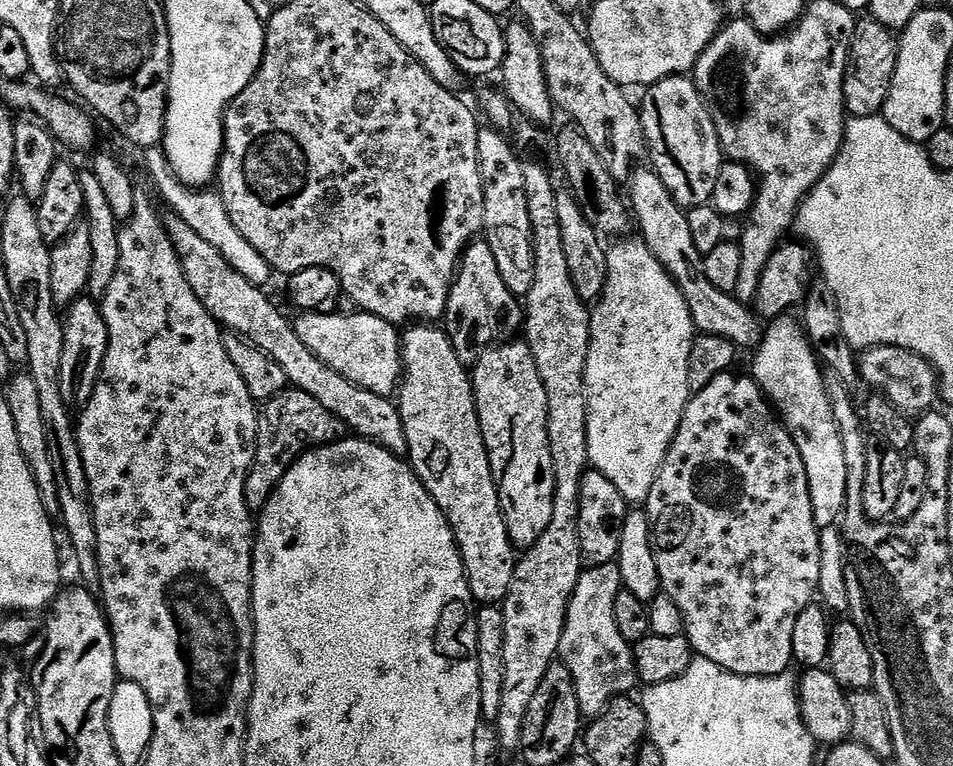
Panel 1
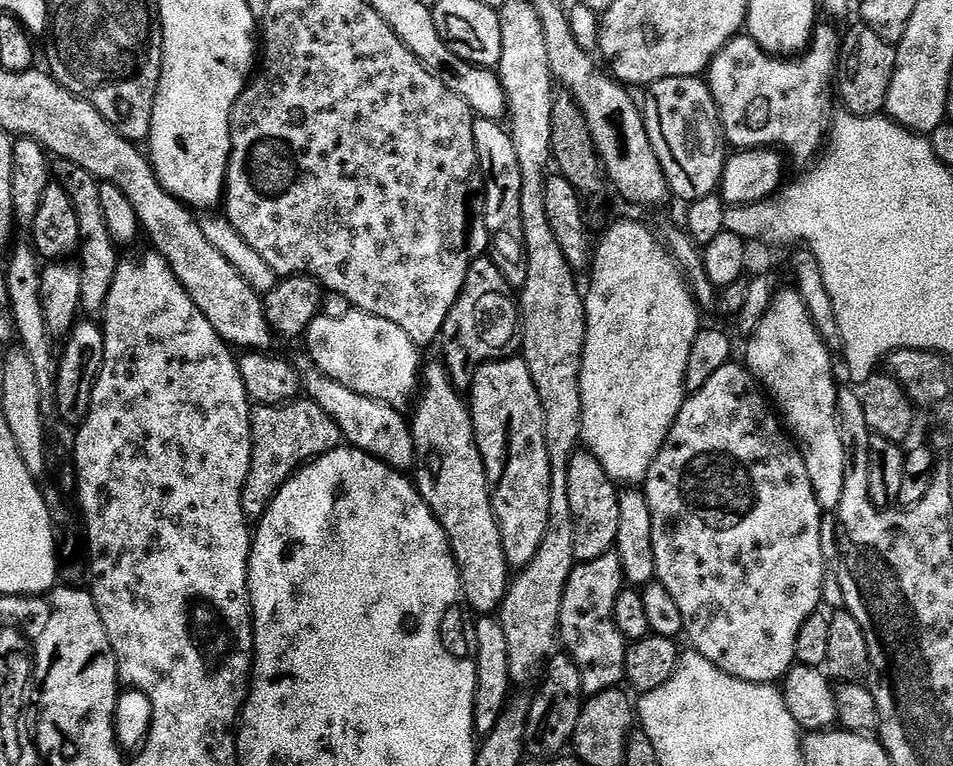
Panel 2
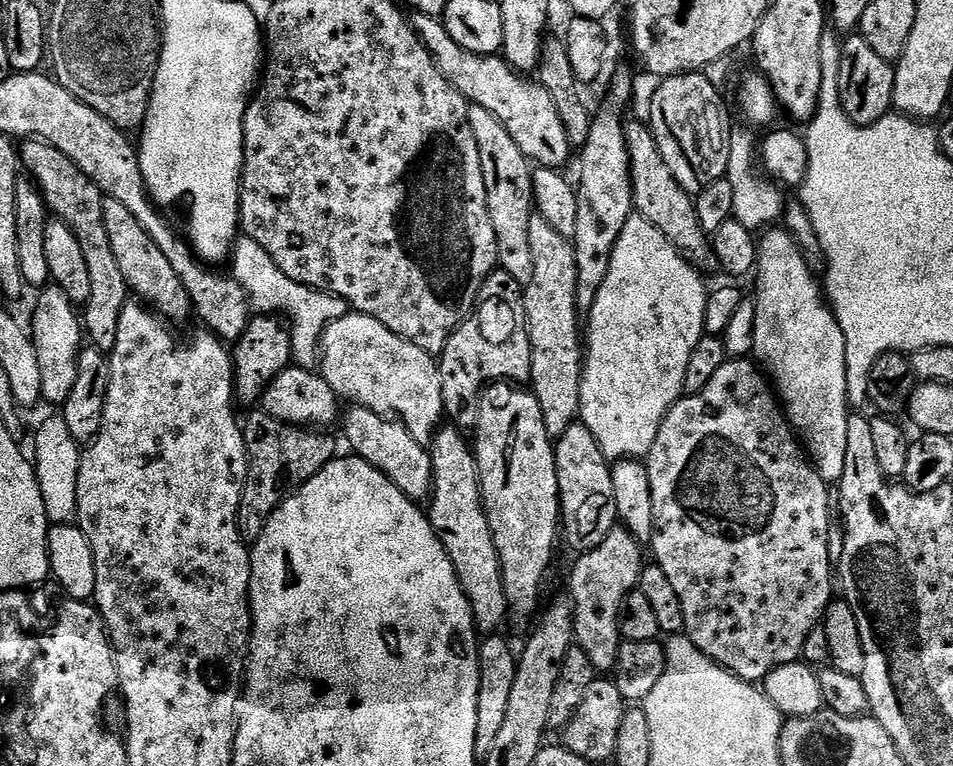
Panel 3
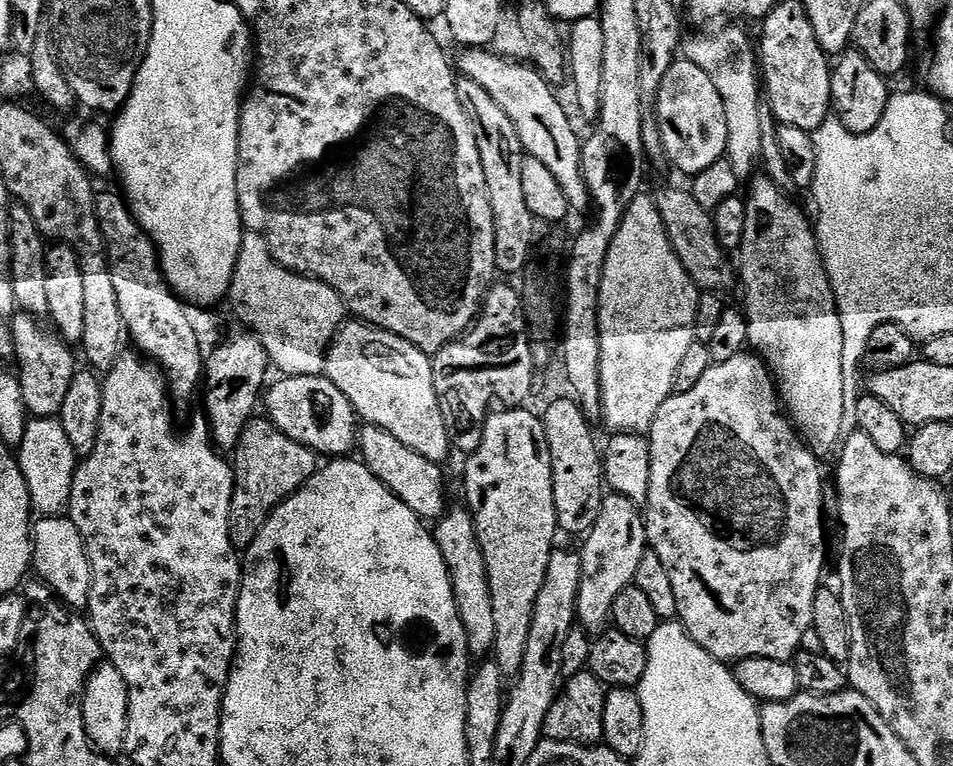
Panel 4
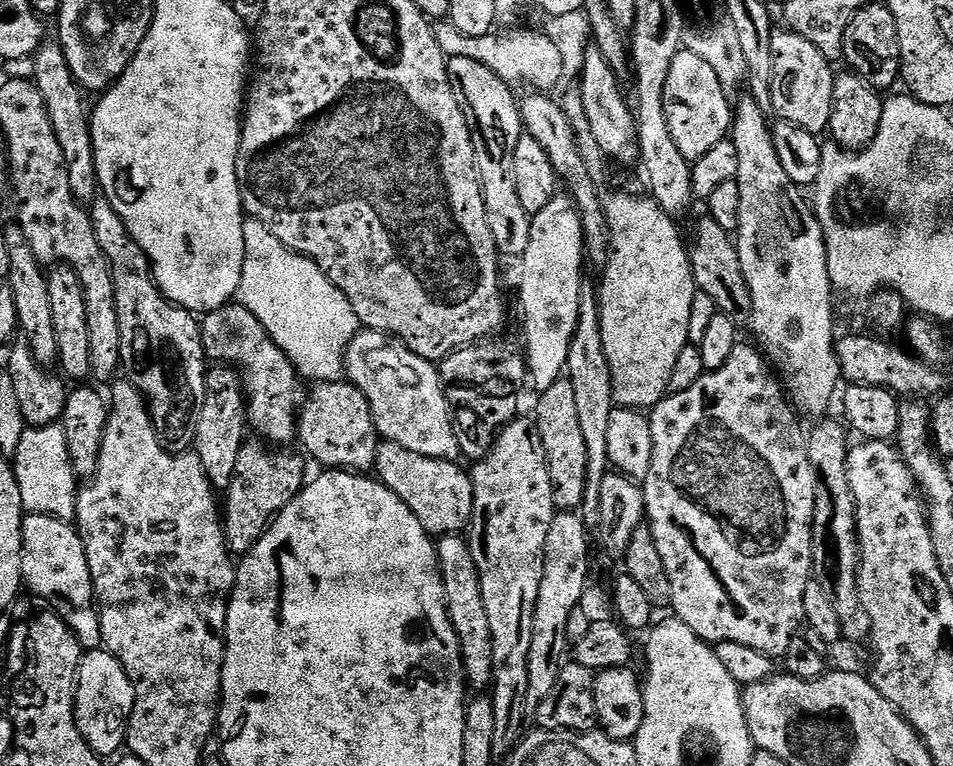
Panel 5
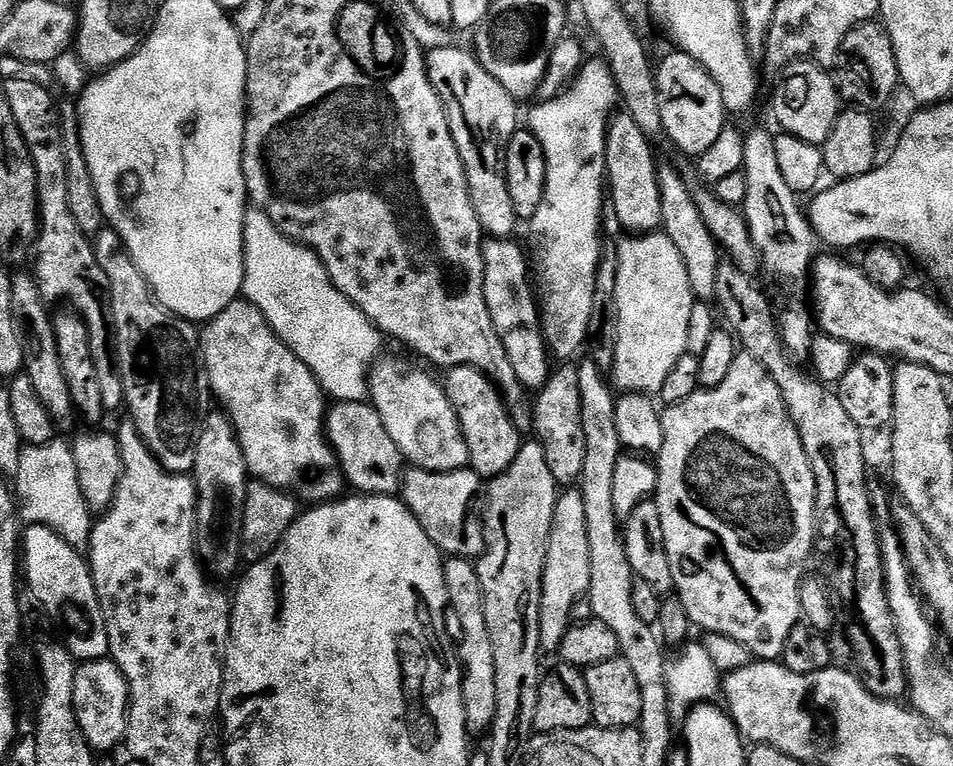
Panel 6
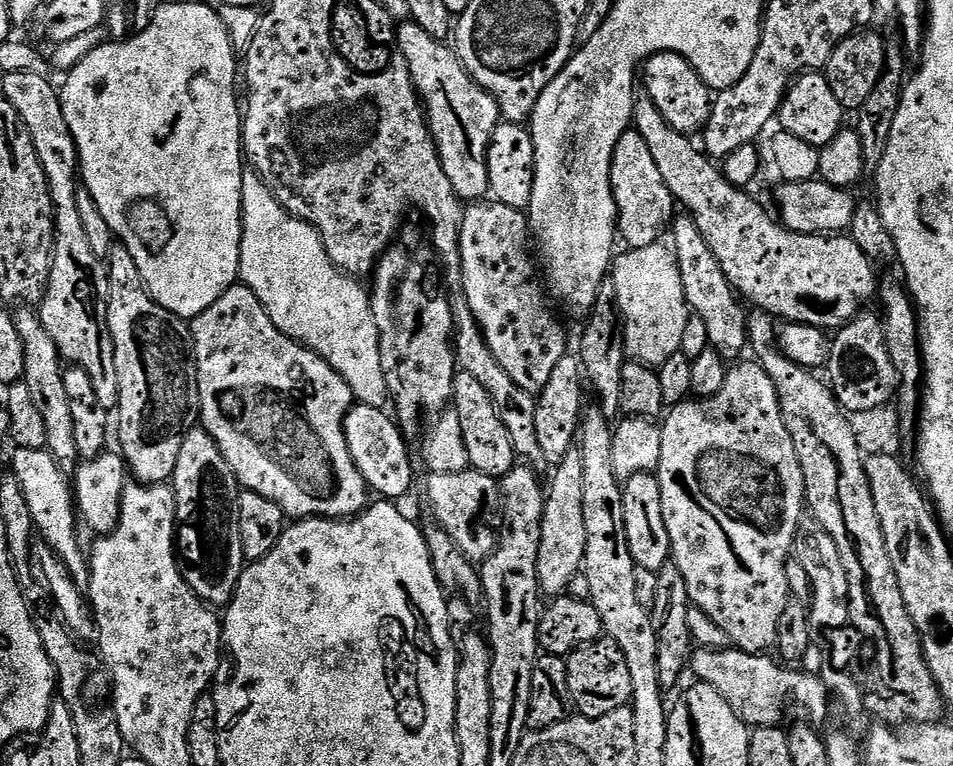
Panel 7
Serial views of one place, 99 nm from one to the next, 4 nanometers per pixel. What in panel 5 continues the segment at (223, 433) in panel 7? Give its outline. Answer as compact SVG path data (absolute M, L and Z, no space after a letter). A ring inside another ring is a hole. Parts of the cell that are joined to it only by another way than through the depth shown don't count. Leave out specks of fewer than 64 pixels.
M229 302L207 313L199 321L199 326L205 357L235 368L243 379L251 431L269 445L291 445L288 443L298 436L298 413L302 407L302 377L292 365L291 358L272 341L262 322L258 322L258 318L239 302Z

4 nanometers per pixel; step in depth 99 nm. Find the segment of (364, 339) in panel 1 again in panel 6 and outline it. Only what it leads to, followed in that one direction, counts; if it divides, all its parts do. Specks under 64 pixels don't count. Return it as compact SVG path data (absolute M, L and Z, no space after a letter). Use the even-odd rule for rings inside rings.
M384 359L371 365L366 377L368 394L372 407L382 418L382 426L386 426L386 434L394 438L394 446L398 446L405 461L431 472L456 472L468 467L466 438L443 387L426 373L407 368L400 360Z

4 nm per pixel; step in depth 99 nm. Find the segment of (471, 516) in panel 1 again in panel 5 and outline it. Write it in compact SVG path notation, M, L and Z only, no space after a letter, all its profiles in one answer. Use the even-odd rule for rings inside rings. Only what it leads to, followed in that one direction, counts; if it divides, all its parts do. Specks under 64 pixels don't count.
M463 535L445 536L436 544L436 557L440 563L444 597L448 603L448 617L460 640L460 657L464 660L467 683L484 690L492 687L494 650L490 638L490 621L486 618L486 602L482 602L482 582L474 562L471 543Z

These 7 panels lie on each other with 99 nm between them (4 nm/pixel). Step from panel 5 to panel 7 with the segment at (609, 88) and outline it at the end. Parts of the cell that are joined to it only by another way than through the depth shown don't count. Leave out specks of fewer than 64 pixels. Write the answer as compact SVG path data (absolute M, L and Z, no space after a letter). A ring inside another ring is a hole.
M635 130L624 132L615 147L612 159L612 193L615 194L617 229L621 239L626 240L627 247L644 249L664 238L676 216L676 203L655 165L649 147Z

